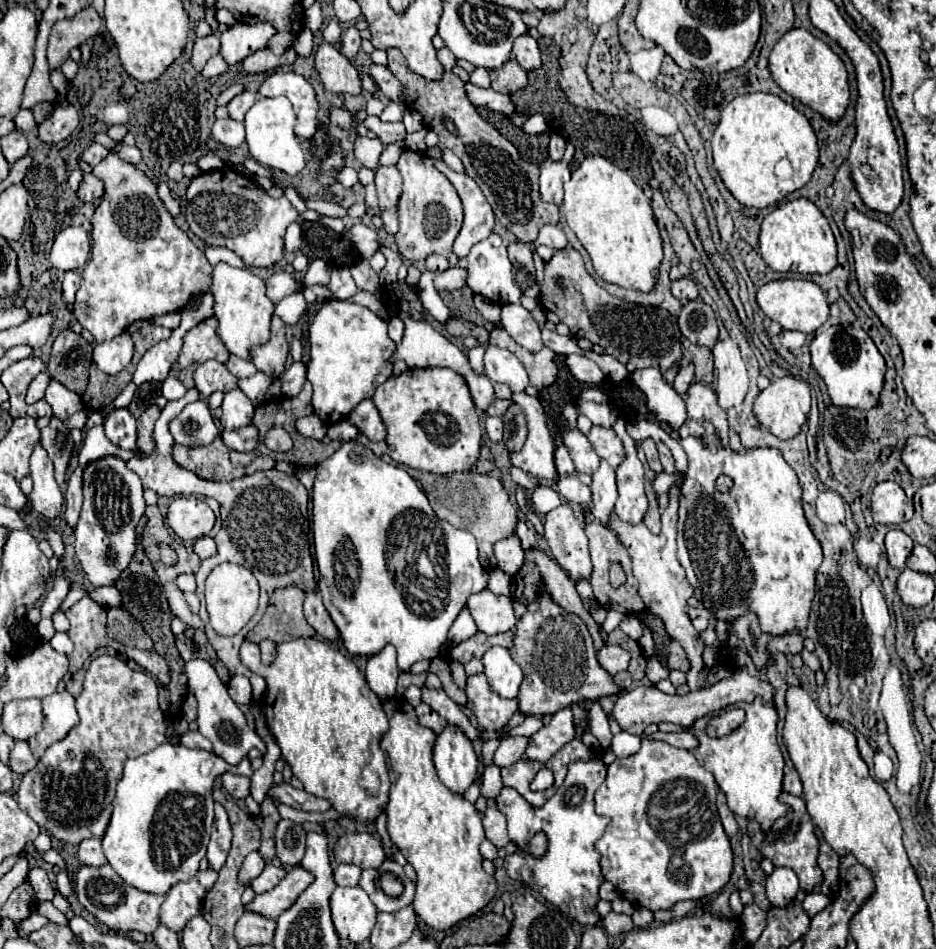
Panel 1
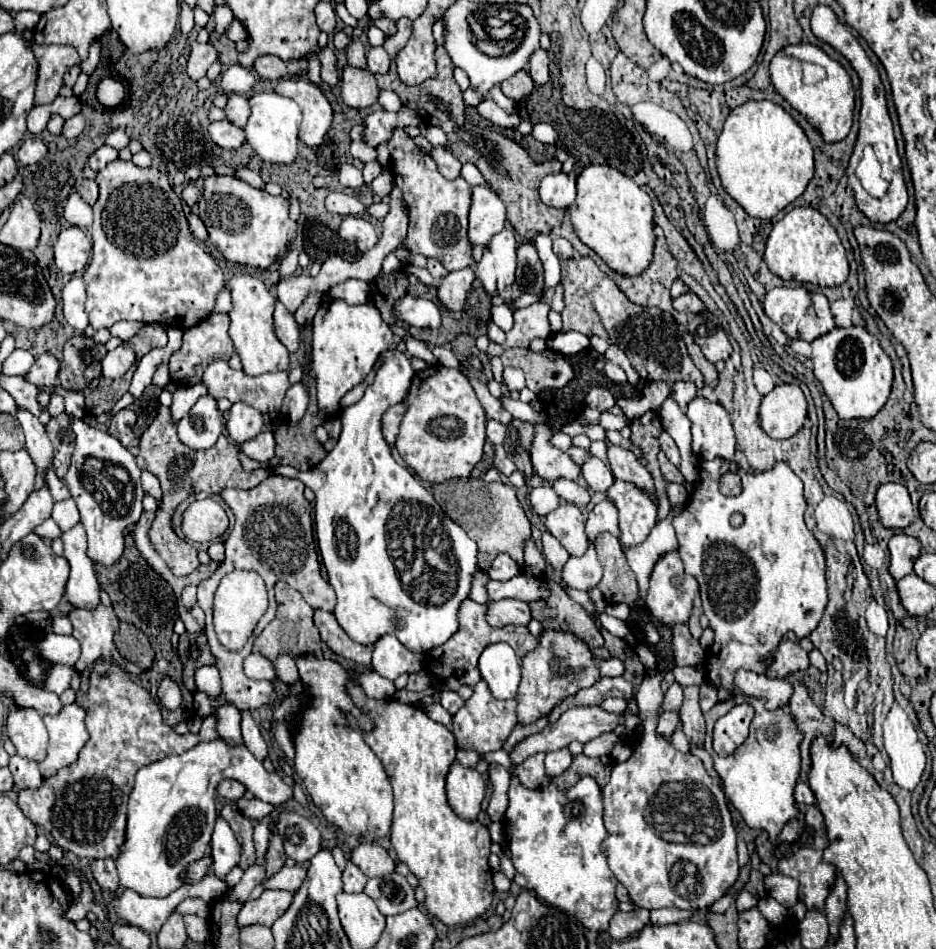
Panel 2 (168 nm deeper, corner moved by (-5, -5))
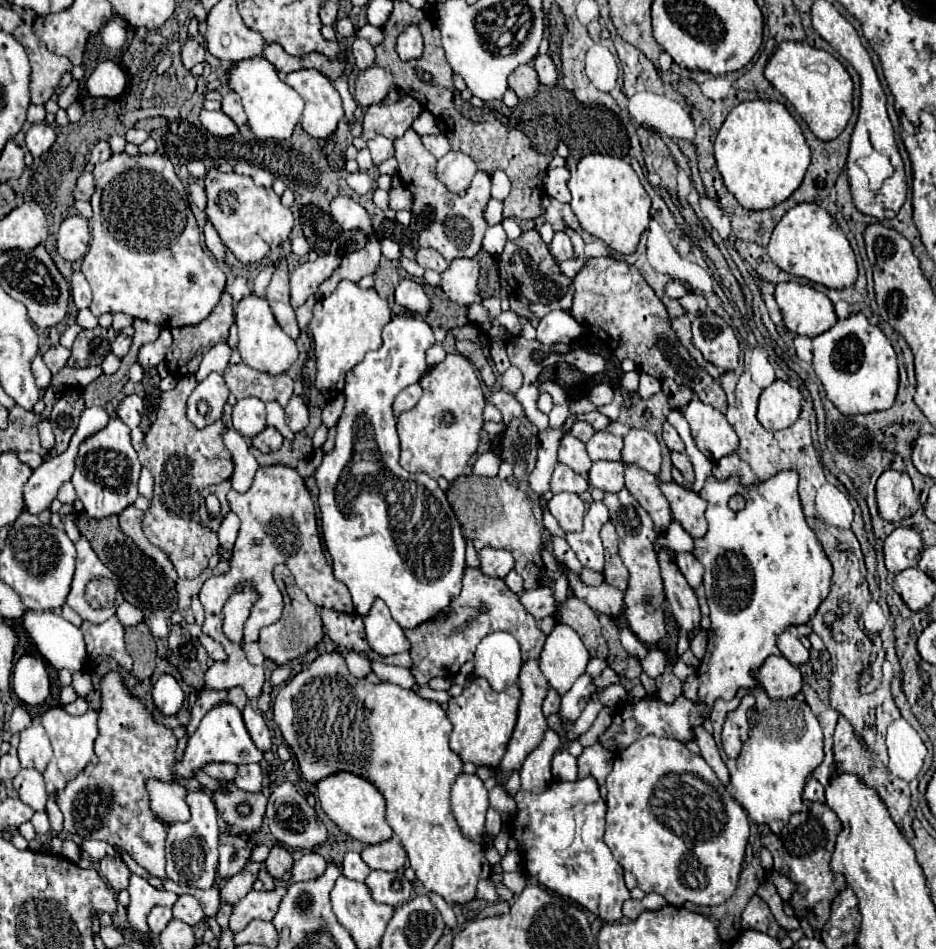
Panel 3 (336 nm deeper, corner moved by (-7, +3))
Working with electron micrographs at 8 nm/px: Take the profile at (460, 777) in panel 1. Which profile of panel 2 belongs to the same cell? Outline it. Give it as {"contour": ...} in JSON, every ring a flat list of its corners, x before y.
{"contour":[[453,763,447,775,447,801,463,821,475,821,485,797,485,781,475,769]]}

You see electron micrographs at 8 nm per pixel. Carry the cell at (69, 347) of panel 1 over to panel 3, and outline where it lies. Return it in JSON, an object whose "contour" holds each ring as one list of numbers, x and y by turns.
{"contour":[[95,327,95,329,85,329,77,335,73,347,71,347,71,357,67,361,69,367,97,367,109,353,109,347,115,339,115,331]]}

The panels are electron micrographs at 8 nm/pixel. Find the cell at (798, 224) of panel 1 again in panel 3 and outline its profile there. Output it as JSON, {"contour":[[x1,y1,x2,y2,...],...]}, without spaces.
{"contour":[[799,203,789,209,773,229,767,253,783,271,825,287,843,289,853,285,857,279,855,253,845,233,835,223,835,219,817,203]]}

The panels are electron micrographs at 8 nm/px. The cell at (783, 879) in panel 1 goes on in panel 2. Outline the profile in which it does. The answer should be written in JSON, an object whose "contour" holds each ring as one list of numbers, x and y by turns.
{"contour":[[767,875,765,877,765,887,767,887,767,893,779,901,783,907,791,909,795,903,797,903,797,889,799,889,799,881,793,879,793,877,787,877,787,875]]}

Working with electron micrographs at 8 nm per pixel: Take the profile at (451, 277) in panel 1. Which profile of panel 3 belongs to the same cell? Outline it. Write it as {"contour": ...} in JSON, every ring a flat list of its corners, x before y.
{"contour":[[453,259,451,265,441,273,441,289,453,303,481,303,481,295,477,293,477,279,479,265,475,259]]}

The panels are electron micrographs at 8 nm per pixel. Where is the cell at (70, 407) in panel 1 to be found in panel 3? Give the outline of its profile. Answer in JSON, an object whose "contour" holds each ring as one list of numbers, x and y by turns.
{"contour":[[111,419,101,431,89,435,79,447,75,471,71,477,71,483,77,491,77,499,81,501,87,517,105,519,111,515,119,515,129,505,133,505,139,497,139,471,141,463,137,459,137,451,131,445,129,427,121,419]]}

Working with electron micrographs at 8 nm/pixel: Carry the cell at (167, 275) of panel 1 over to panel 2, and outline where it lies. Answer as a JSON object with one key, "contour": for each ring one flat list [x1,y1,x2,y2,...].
{"contour":[[113,161,95,177,99,185,99,199,93,205,95,221,91,227,93,251,91,261,83,271,87,285,87,313,93,329,111,327,117,321,163,323,167,327,189,329,207,319,215,307,217,293,225,287,223,271,211,255,199,247,189,231,183,213,183,201,175,195,165,173,157,167,137,167,131,161]]}

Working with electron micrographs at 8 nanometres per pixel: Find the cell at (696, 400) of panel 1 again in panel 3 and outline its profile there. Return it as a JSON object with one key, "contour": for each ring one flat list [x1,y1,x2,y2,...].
{"contour":[[695,397,683,413,689,421,697,449,711,461,719,461,737,449,739,437,719,409,705,405,699,397]]}

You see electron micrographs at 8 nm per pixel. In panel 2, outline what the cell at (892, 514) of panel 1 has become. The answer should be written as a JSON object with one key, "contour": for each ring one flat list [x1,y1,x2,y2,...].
{"contour":[[885,483,877,489,877,509,883,527,904,529,916,518,909,491,901,483]]}

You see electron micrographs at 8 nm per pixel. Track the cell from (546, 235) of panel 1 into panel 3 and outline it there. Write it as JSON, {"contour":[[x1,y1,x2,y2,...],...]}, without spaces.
{"contour":[[557,231,555,237,553,237,553,243,551,243,551,255,557,259,557,261,565,261,573,255,573,245,571,245,571,239,565,231]]}

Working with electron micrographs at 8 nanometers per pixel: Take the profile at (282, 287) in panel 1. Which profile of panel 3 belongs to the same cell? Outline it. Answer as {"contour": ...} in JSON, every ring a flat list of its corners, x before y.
{"contour":[[321,255,313,263,307,261,299,265,291,273,291,307,297,309,299,305,303,305,307,297,311,297,317,291,317,287,325,279,329,279,335,269,339,269,339,265,341,265,339,255]]}

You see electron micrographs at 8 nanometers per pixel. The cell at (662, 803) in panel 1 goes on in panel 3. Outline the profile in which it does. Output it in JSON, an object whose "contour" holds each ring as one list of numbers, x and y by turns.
{"contour":[[647,735,647,737,637,739,635,743,631,743,615,759,613,771,607,777,607,829,605,829,603,841,607,843,607,847,611,849,613,857,619,861,619,865,625,871,631,871,635,875,637,887,641,891,645,891,645,893,659,893,671,905,677,905,677,907,681,907,687,901,691,901,695,905,721,905,721,903,725,903,733,895,733,891,737,887,737,879,739,879,739,873,741,873,741,863,743,863,743,855,745,855,747,837,749,837,749,817,743,811,743,807,739,807,739,803,735,803,735,799,729,795,727,787,717,779,717,775,705,763,705,759,701,755,691,753,681,741,659,739,655,735]]}

